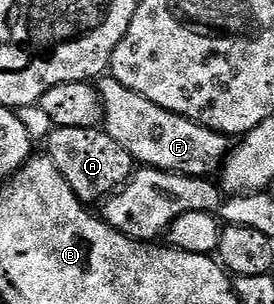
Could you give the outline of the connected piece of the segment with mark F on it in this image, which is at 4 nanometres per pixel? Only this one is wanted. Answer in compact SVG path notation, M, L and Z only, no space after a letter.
M111 75L99 78L98 88L100 100L104 103L102 128L110 135L110 139L114 139L114 143L119 143L120 146L126 147L126 151L130 151L133 162L150 169L161 169L167 173L181 173L184 177L202 178L215 174L223 166L224 159L230 152L229 138L225 134L216 133L215 130L207 129L190 119L179 117L177 113L166 111L158 107L158 103L150 103L150 99L138 95L138 91L130 91L130 87L122 87L122 83L118 83Z

